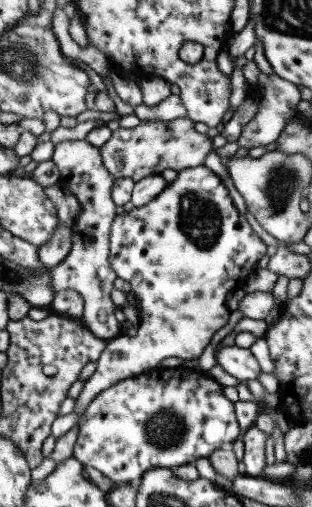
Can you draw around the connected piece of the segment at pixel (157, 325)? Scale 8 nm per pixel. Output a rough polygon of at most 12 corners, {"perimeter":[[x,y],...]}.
{"perimeter":[[181,169],[116,215],[108,263],[136,335],[111,338],[56,440],[101,390],[227,323],[266,246],[219,176]]}

